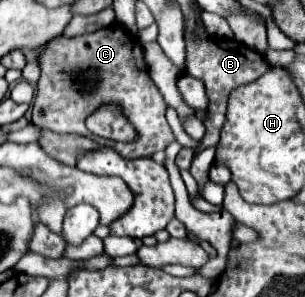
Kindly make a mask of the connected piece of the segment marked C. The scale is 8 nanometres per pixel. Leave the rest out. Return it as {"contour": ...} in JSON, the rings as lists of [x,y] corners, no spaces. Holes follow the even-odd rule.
{"contour":[[[112,23],[100,31],[78,37],[56,37],[42,47],[38,65],[42,75],[32,107],[34,125],[54,133],[76,133],[90,137],[100,145],[114,147],[126,159],[150,157],[174,141],[172,129],[166,121],[168,105],[148,75],[144,47],[122,25]],[[102,105],[118,105],[124,111],[124,117],[136,129],[136,141],[106,141],[86,129],[88,115],[92,115]]]}

